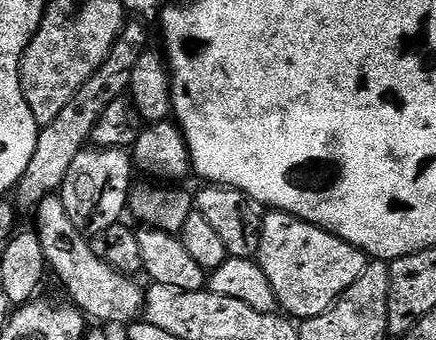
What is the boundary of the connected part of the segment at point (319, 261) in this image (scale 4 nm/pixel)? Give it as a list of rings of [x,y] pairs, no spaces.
[[[271,209],[266,214],[259,224],[257,262],[265,277],[269,277],[269,285],[273,285],[280,308],[295,321],[325,313],[365,273],[368,256],[341,237],[287,211]]]

